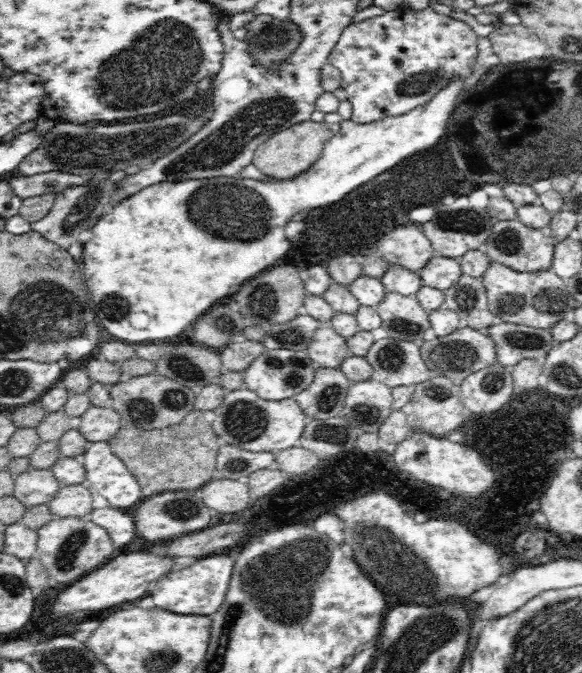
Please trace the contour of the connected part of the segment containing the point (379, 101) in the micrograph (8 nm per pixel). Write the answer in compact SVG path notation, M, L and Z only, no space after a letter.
M428 7L424 10L398 8L385 11L381 16L350 24L342 31L328 62L341 72L341 87L346 90L347 99L353 104L351 119L356 124L368 124L386 117L403 115L425 105L454 79L468 78L474 72L477 58L476 32L466 22Z

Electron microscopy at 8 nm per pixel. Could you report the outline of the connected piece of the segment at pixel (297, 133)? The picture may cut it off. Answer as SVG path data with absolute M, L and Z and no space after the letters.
M311 120L299 122L286 130L273 134L266 140L259 141L251 164L272 179L294 178L306 172L317 162L324 145L332 137L333 132L330 131L329 124L326 122L318 123Z

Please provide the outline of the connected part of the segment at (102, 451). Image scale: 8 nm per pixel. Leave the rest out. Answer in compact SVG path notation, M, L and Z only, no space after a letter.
M108 442L91 444L90 448L85 449L83 455L86 484L92 486L100 496L106 498L110 502L112 509L127 510L140 502L143 496L136 477L128 470L128 467L122 462L122 459L112 452Z

